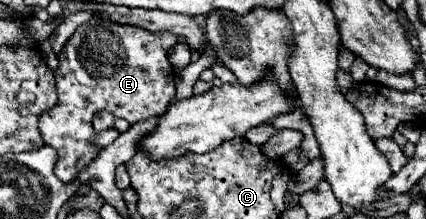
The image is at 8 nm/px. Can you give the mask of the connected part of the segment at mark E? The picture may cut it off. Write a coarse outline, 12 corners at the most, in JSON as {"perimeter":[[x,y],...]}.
{"perimeter":[[91,20],[59,52],[39,130],[69,184],[97,156],[91,118],[167,110],[171,32]]}

